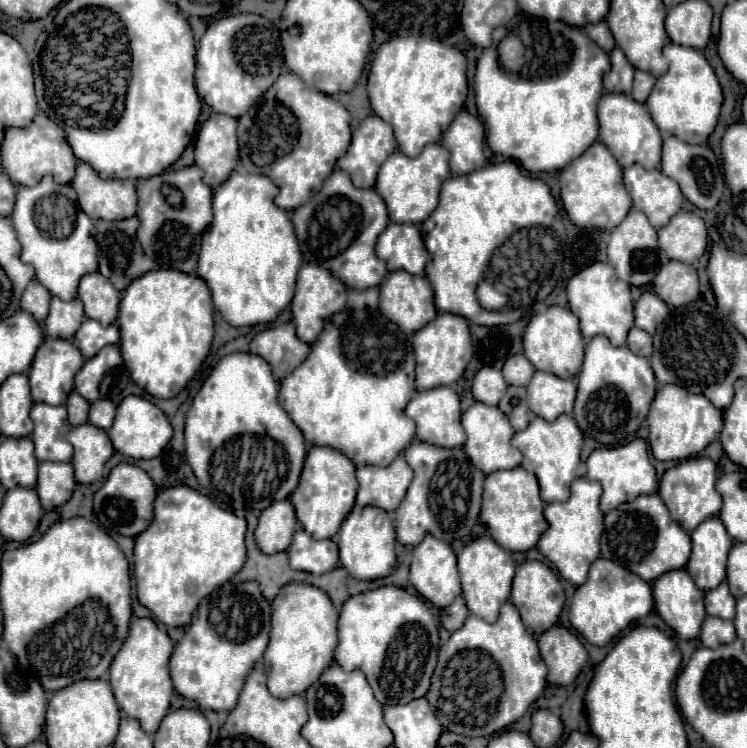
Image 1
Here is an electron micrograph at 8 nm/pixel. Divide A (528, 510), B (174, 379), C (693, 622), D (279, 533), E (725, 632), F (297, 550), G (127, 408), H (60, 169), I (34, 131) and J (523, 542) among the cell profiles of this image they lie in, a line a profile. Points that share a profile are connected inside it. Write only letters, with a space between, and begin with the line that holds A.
A J
B
C
D
E
F
G
H I

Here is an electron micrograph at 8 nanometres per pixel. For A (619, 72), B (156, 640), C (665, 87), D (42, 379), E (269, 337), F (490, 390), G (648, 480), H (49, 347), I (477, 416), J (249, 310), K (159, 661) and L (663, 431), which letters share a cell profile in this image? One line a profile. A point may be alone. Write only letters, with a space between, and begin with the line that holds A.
A
B K
C
D H
E
F
G
I
J
L

